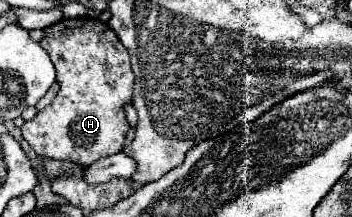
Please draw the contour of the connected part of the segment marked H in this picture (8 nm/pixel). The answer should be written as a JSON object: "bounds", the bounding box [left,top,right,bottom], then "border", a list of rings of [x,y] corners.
{"bounds":[22,16,134,166],"border":[[[90,16],[60,20],[44,30],[40,46],[56,66],[60,92],[50,106],[24,122],[22,136],[38,156],[72,160],[88,166],[104,156],[118,154],[130,130],[124,106],[132,102],[134,72],[128,50],[120,44],[116,32]]]}

